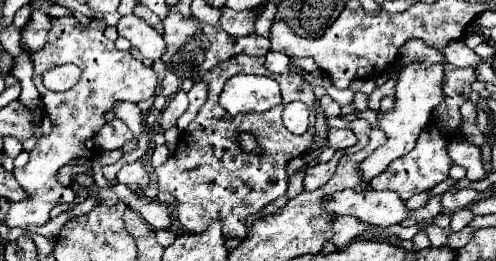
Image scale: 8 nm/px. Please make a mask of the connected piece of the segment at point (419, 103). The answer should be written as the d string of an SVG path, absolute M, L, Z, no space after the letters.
M419 63L403 67L399 73L397 85L395 85L395 103L387 113L381 113L377 119L379 129L385 133L387 141L377 147L367 159L359 163L359 171L363 173L363 181L371 181L379 173L383 173L391 161L407 155L419 137L419 133L425 129L433 109L443 101L443 65L433 65L433 67L421 67Z

